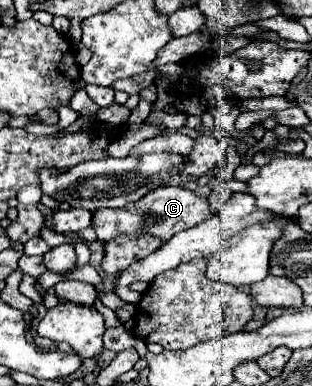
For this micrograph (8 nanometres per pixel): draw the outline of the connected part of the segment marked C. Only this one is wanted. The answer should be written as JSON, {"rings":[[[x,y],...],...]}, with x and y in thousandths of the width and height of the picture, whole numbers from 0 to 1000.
{"rings":[[[510,484],[465,505],[458,516],[413,526],[388,541],[317,541],[298,557],[298,583],[311,598],[311,619],[324,630],[343,630],[369,609],[407,604],[407,609],[439,609],[452,598],[478,598],[484,609],[510,609],[516,619],[542,619],[561,604],[625,588],[631,578],[670,567],[683,557],[676,526],[663,510],[638,510],[631,500],[593,490],[593,484]]]}

